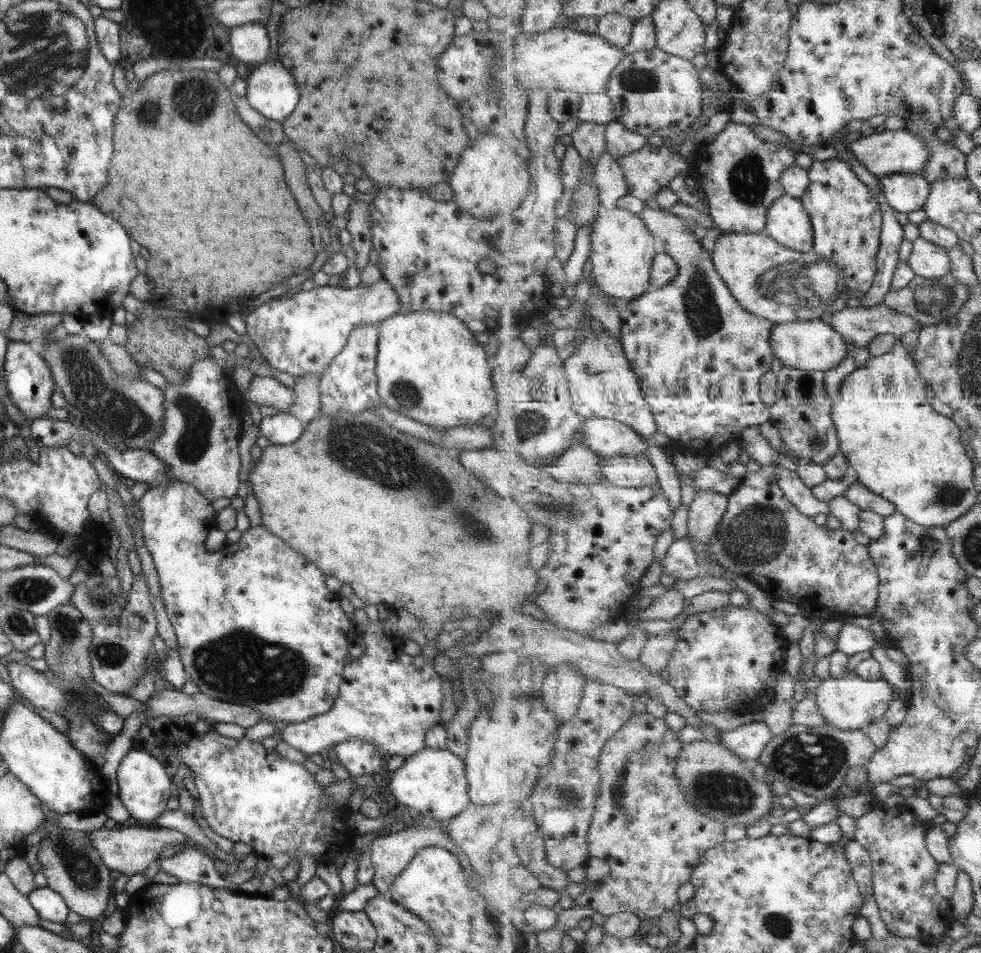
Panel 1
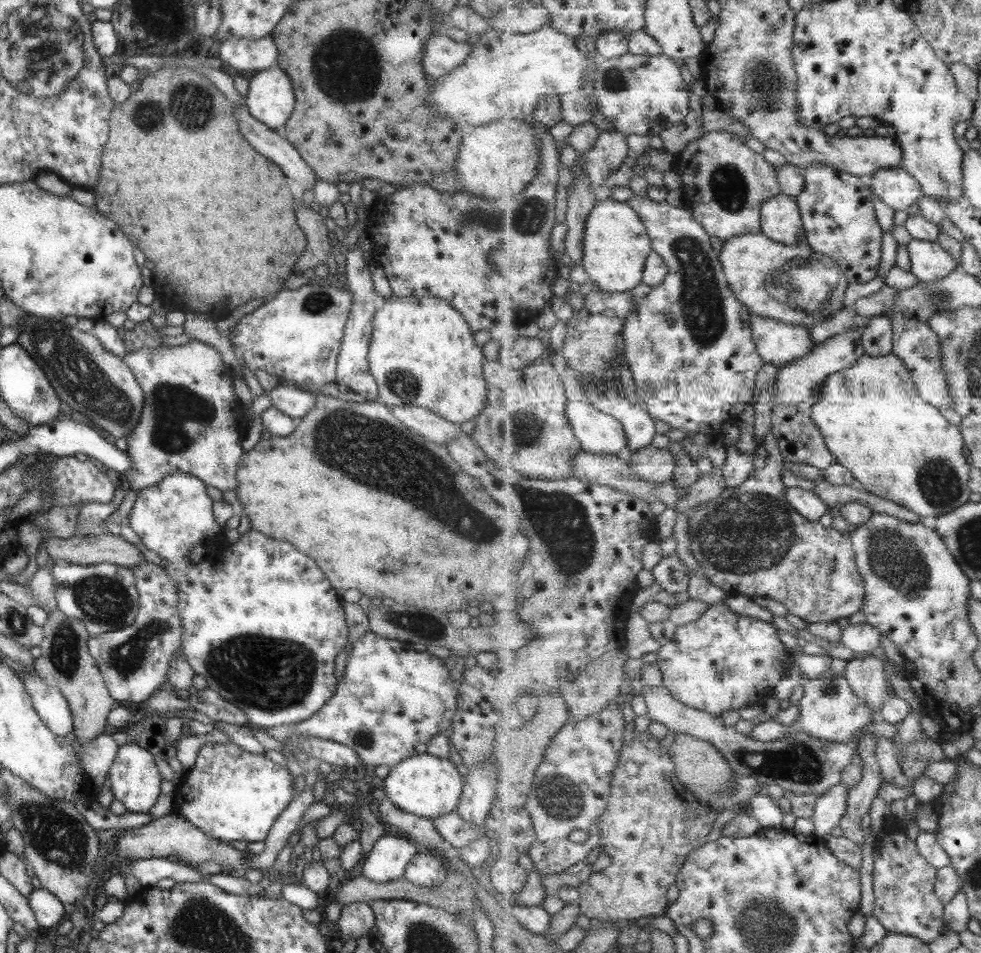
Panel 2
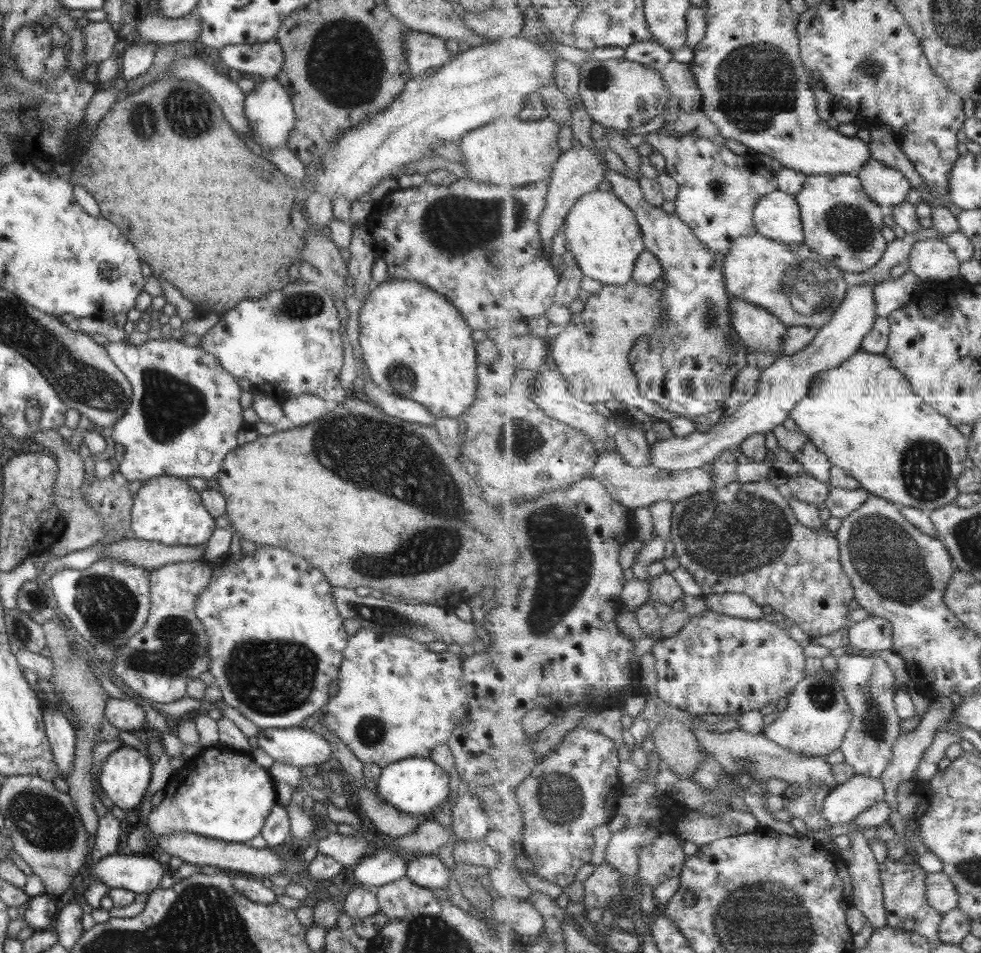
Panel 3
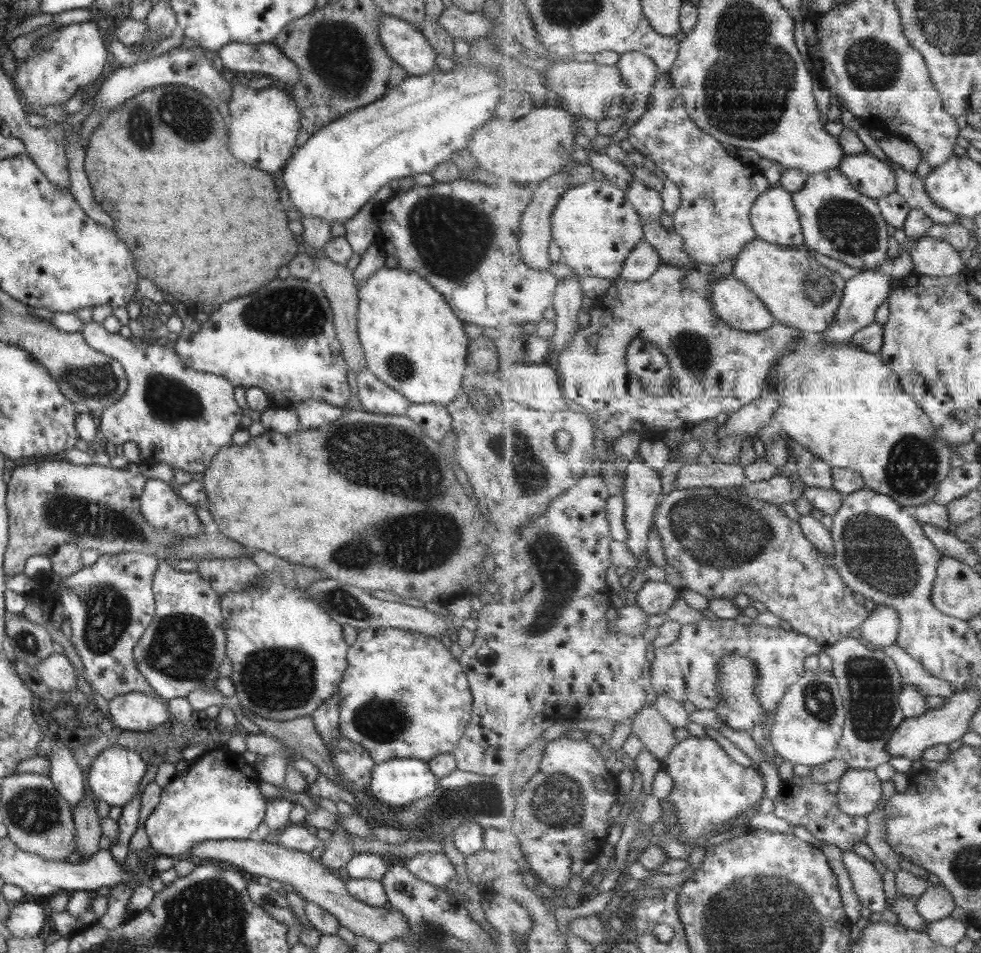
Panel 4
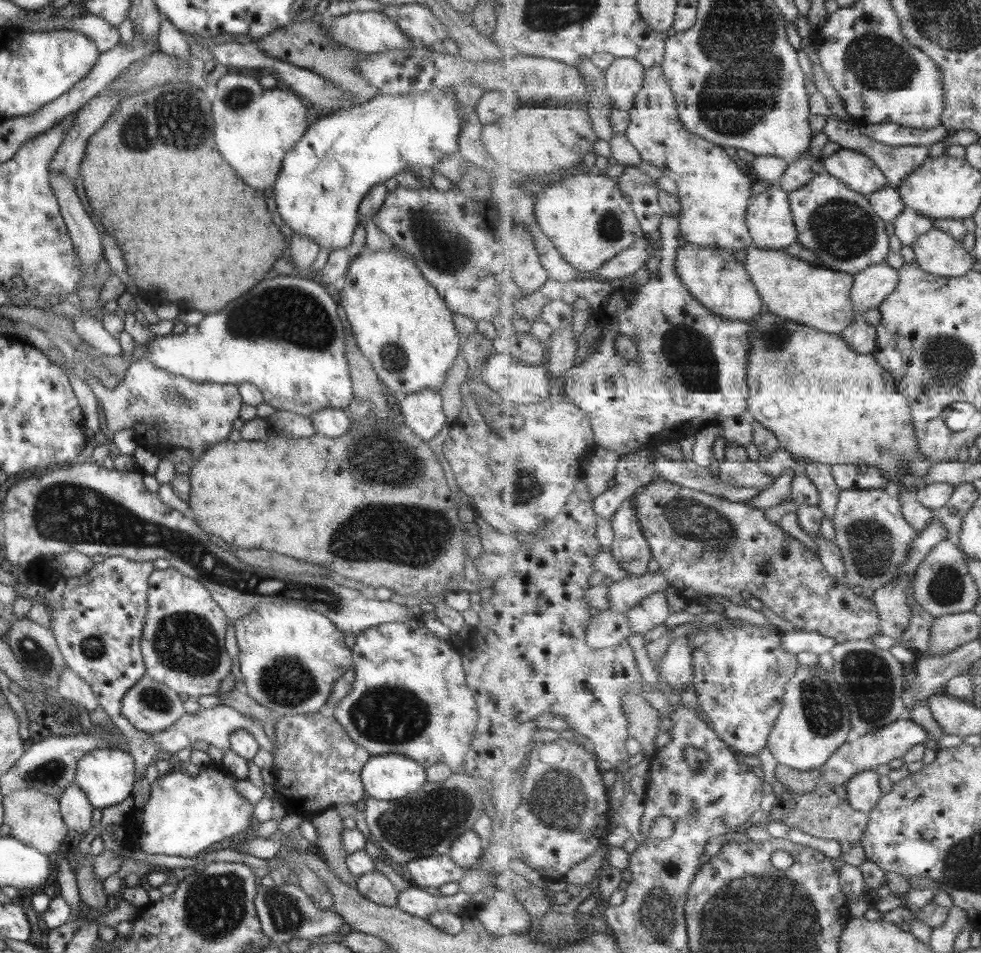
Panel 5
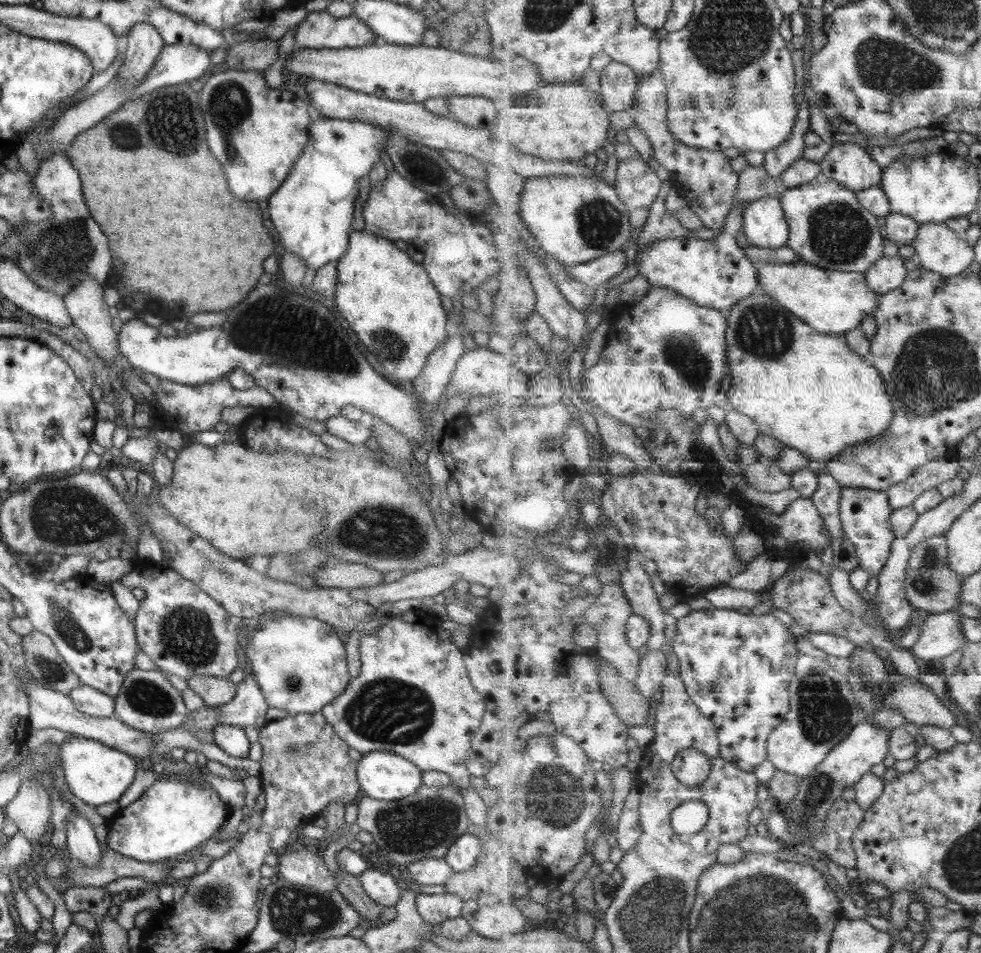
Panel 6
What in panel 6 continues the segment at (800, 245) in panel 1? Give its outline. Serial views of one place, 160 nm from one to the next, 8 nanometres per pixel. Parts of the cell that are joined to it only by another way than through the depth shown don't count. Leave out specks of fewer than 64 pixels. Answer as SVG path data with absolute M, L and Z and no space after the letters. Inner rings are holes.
M761 198L745 210L744 232L749 243L765 248L788 244L790 226L779 198Z

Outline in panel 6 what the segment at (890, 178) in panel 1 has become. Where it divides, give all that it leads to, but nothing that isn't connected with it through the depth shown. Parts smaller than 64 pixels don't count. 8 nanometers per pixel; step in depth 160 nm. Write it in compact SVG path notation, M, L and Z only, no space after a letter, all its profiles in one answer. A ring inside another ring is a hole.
M835 144L820 162L822 173L856 192L879 186L884 169L865 147Z

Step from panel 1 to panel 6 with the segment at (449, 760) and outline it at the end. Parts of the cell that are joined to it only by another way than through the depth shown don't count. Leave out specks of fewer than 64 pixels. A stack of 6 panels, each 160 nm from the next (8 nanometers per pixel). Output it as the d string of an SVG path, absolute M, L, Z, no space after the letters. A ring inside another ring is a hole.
M385 751L361 755L356 779L362 794L375 800L397 800L413 794L421 782L421 771L405 758Z

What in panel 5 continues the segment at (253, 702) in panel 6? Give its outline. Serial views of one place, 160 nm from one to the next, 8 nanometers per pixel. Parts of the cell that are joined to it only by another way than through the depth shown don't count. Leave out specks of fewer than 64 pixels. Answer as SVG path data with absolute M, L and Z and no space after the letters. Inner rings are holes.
M221 704L206 709L199 706L195 713L184 713L167 730L148 733L148 737L155 741L158 744L159 750L163 750L163 752L179 752L181 748L187 748L187 746L190 746L190 744L197 740L203 740L223 752L224 750L230 750L228 736L234 730L246 730L253 737L258 748L264 748L265 752L267 752L265 760L261 760L261 766L272 766L272 754L275 748L273 748L272 742L265 735L262 724L251 717L242 715L235 709Z

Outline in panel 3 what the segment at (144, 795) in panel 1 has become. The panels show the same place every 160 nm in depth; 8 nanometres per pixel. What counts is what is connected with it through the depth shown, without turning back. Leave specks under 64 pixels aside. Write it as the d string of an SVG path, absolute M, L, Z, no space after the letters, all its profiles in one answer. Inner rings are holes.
M122 745L101 762L98 784L121 810L137 808L149 784L151 761L134 747Z

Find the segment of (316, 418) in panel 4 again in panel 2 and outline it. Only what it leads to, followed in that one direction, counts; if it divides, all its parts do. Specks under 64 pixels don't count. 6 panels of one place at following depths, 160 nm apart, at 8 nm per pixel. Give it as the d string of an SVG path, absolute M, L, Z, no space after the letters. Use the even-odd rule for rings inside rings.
M277 384L269 392L266 392L269 400L267 405L275 407L283 414L286 414L289 418L298 421L302 416L305 416L316 405L316 392L303 391L290 385Z

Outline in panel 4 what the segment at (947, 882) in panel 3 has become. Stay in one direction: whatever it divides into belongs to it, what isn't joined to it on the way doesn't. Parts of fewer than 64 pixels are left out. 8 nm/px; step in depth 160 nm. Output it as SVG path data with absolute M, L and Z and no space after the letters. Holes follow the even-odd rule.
M942 882L928 885L916 903L920 913L931 923L951 916L956 906L953 895Z

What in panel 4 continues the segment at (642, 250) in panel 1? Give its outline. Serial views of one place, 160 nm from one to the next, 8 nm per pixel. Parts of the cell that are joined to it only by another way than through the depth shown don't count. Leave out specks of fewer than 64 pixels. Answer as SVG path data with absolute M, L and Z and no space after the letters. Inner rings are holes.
M591 179L582 185L566 190L557 204L551 217L554 242L560 247L565 262L574 274L598 276L614 281L621 277L621 269L629 253L644 239L644 222L640 219L633 204L627 200L627 195L620 187L615 186L609 179L604 181Z

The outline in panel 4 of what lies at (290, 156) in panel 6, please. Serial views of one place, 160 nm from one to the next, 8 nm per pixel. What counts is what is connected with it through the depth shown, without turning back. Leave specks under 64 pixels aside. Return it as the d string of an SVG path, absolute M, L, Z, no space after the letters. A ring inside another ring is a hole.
M232 80L227 112L227 142L231 156L267 174L280 172L296 148L295 139L300 129L300 114L291 100L291 95L286 90L270 87L253 90L246 84L241 85Z

